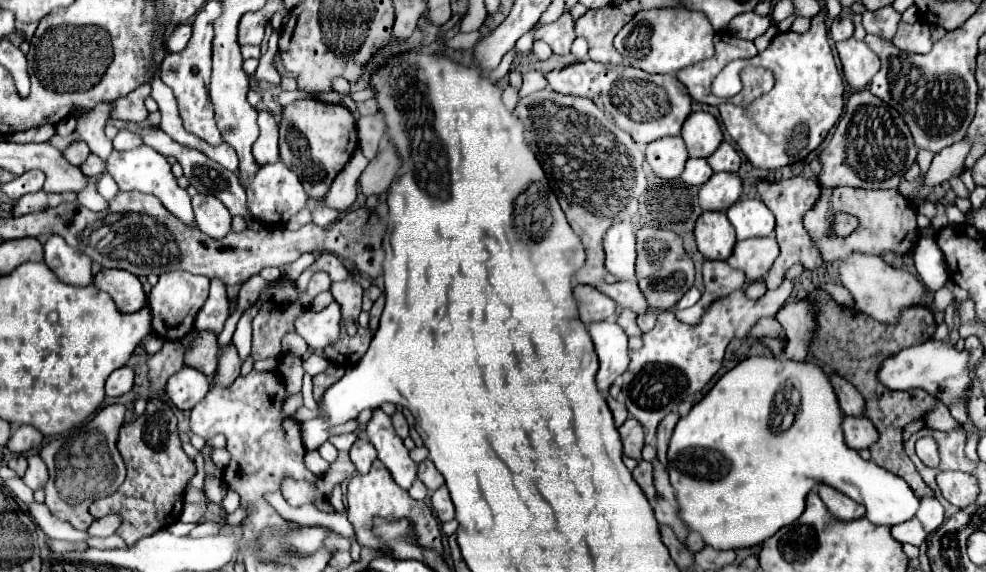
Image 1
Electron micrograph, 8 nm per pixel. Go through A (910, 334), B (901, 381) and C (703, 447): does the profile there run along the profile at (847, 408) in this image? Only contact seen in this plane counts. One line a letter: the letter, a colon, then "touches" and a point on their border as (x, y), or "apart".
A: touches (853, 386)
B: apart
C: touches (835, 394)

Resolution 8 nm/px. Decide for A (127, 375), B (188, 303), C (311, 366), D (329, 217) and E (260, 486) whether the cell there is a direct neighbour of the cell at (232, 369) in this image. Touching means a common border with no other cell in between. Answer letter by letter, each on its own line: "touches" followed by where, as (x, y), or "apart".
A: apart
B: apart
C: apart
D: apart
E: touches (223, 387)

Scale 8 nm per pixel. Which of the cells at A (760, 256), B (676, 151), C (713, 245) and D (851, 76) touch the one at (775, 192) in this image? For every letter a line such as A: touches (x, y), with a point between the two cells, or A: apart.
A: touches (777, 255)
B: apart
C: apart
D: apart

